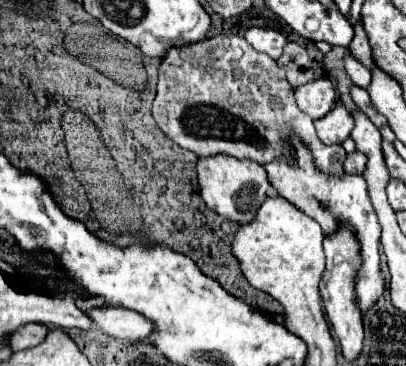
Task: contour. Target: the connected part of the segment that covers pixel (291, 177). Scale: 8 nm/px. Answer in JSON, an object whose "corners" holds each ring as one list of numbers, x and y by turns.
{"corners":[[295,143,295,153,291,159,277,159,275,163,265,165,269,173,269,181,273,189,297,205,303,213,319,221,325,233,331,233,337,229,337,225,353,225,357,239,363,247,363,267,361,275,357,279,357,291,359,291,359,307,361,313,365,313,383,293,383,275,379,269,379,223,375,219,375,211,371,207,371,199,367,195,367,185,363,183,361,175,343,175,343,177,327,177,311,165,311,157,307,149,299,143]]}

